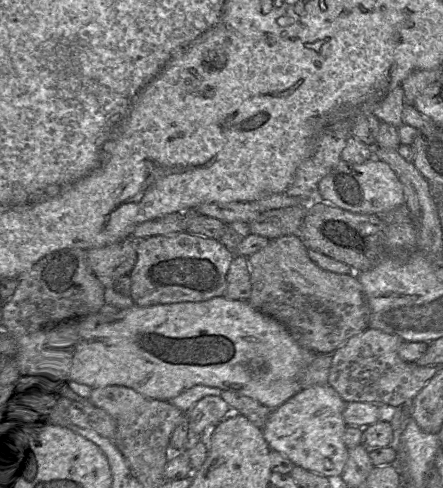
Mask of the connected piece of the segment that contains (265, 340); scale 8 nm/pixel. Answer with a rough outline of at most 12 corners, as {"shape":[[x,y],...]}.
{"shape":[[247,300],[15,338],[21,378],[275,409],[314,353]]}

